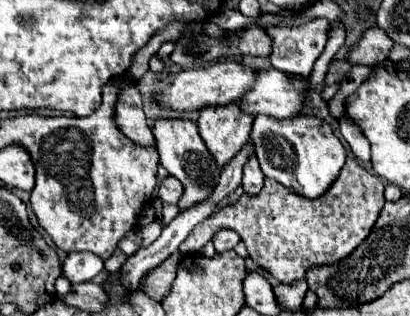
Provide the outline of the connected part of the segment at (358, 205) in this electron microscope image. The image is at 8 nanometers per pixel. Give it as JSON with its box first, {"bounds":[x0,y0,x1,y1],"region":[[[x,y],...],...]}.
{"bounds":[180,161,384,283],"region":[[[350,161],[348,169],[342,169],[340,177],[334,181],[328,193],[314,201],[302,195],[296,195],[294,191],[288,191],[286,187],[282,187],[280,183],[272,179],[266,179],[260,195],[256,197],[242,195],[236,203],[222,205],[220,211],[216,211],[216,215],[210,215],[204,223],[200,223],[200,227],[194,227],[188,239],[184,239],[184,243],[180,245],[180,251],[198,253],[220,229],[232,229],[240,235],[252,261],[258,267],[268,271],[280,283],[292,283],[292,281],[304,279],[306,271],[312,265],[332,265],[332,263],[338,263],[340,259],[346,259],[370,235],[382,207],[384,207],[384,181],[378,175],[362,169],[356,161]]]}

